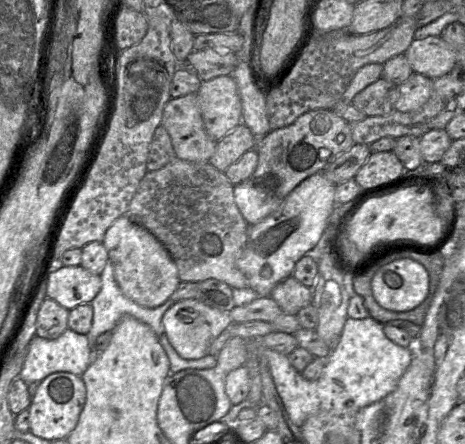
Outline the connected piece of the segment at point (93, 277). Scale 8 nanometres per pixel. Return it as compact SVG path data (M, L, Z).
M61 266L50 270L47 276L47 298L51 298L67 310L77 305L91 303L101 289L101 277L79 266Z

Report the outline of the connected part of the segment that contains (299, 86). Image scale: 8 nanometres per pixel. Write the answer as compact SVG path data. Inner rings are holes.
M401 16L389 27L368 34L356 35L349 31L317 33L281 86L266 95L266 114L271 131L291 125L308 111L334 109L362 66L384 64L391 57L403 54L415 39L416 29L416 16Z

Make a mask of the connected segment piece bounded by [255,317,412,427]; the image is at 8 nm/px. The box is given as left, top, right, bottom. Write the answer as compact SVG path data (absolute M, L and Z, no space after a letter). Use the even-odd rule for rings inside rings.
M372 317L347 318L341 336L333 347L321 377L307 380L290 363L288 355L264 346L256 346L267 358L276 389L290 420L301 427L312 415L336 410L357 413L363 407L380 401L395 390L400 377L412 361L412 349L399 346L384 334L382 322Z

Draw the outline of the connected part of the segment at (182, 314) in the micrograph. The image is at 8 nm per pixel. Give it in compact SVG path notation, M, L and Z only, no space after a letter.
M197 298L174 303L164 314L162 323L169 342L184 359L200 359L209 354L211 343L232 322L229 312L212 308Z

